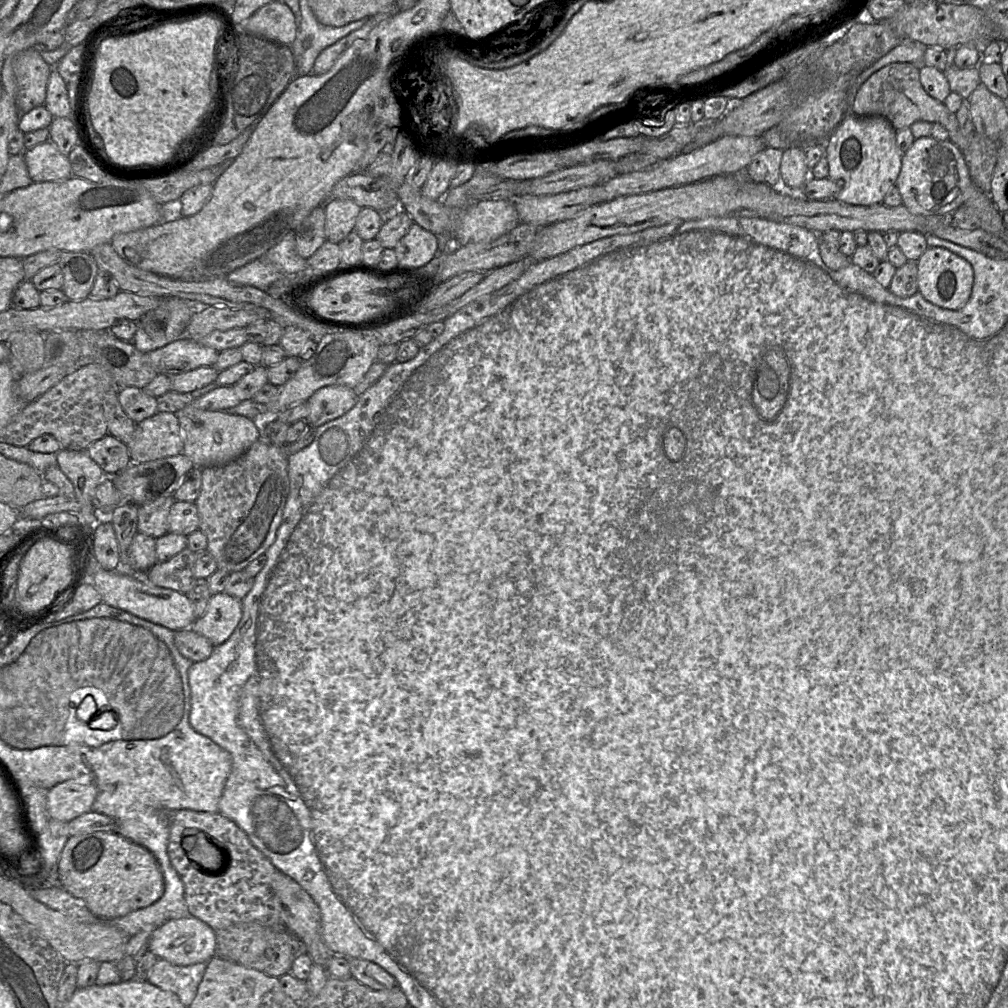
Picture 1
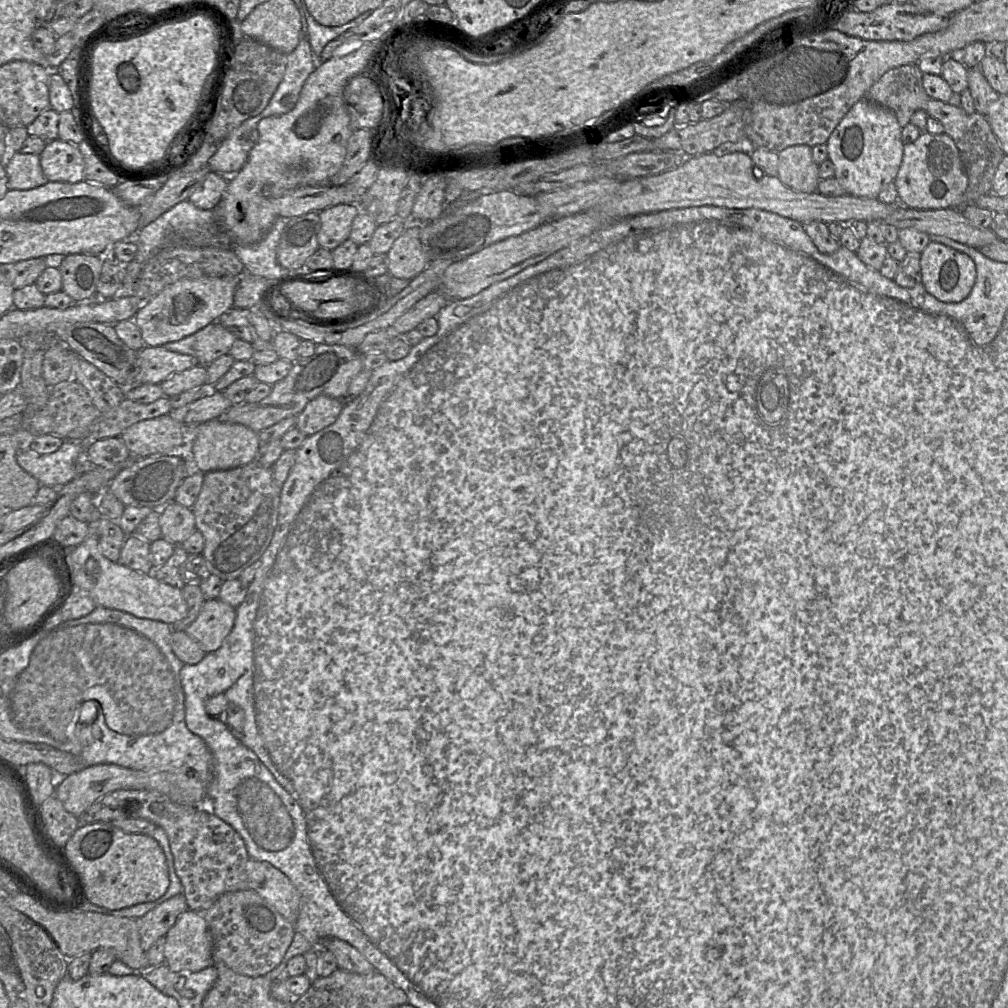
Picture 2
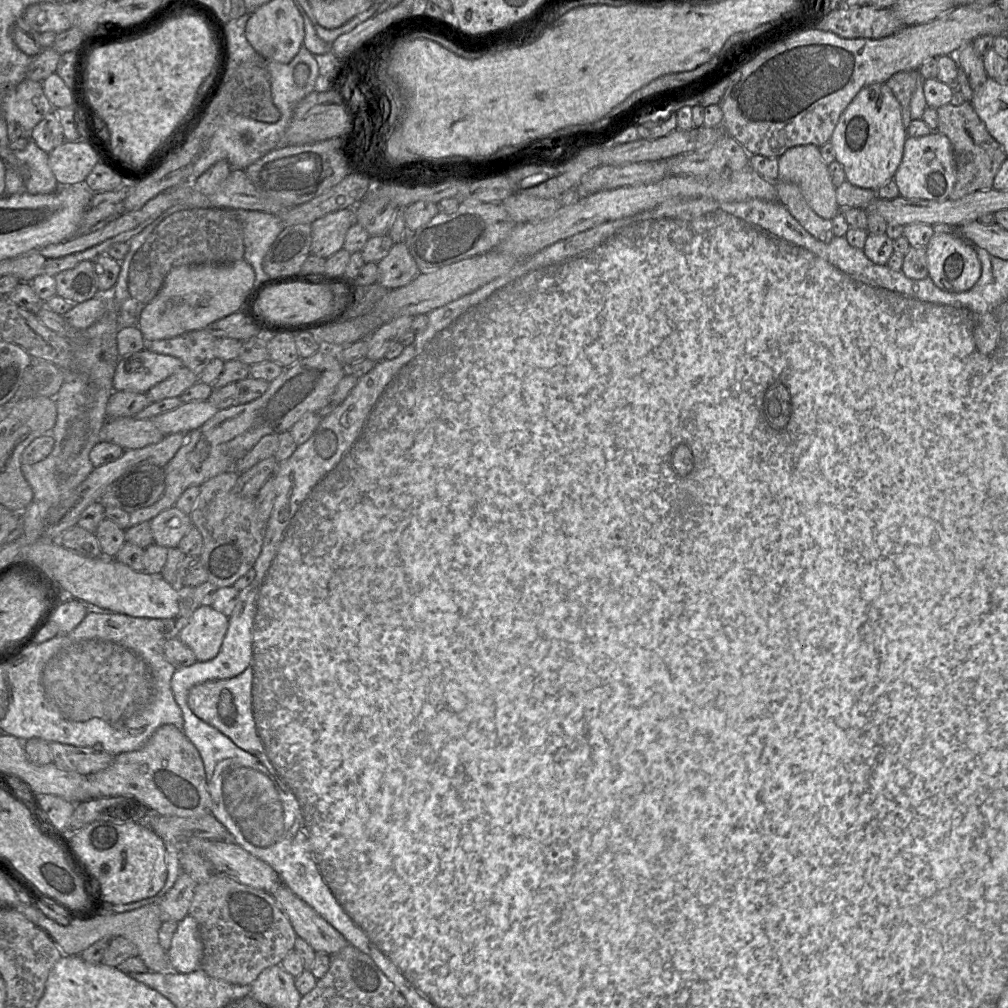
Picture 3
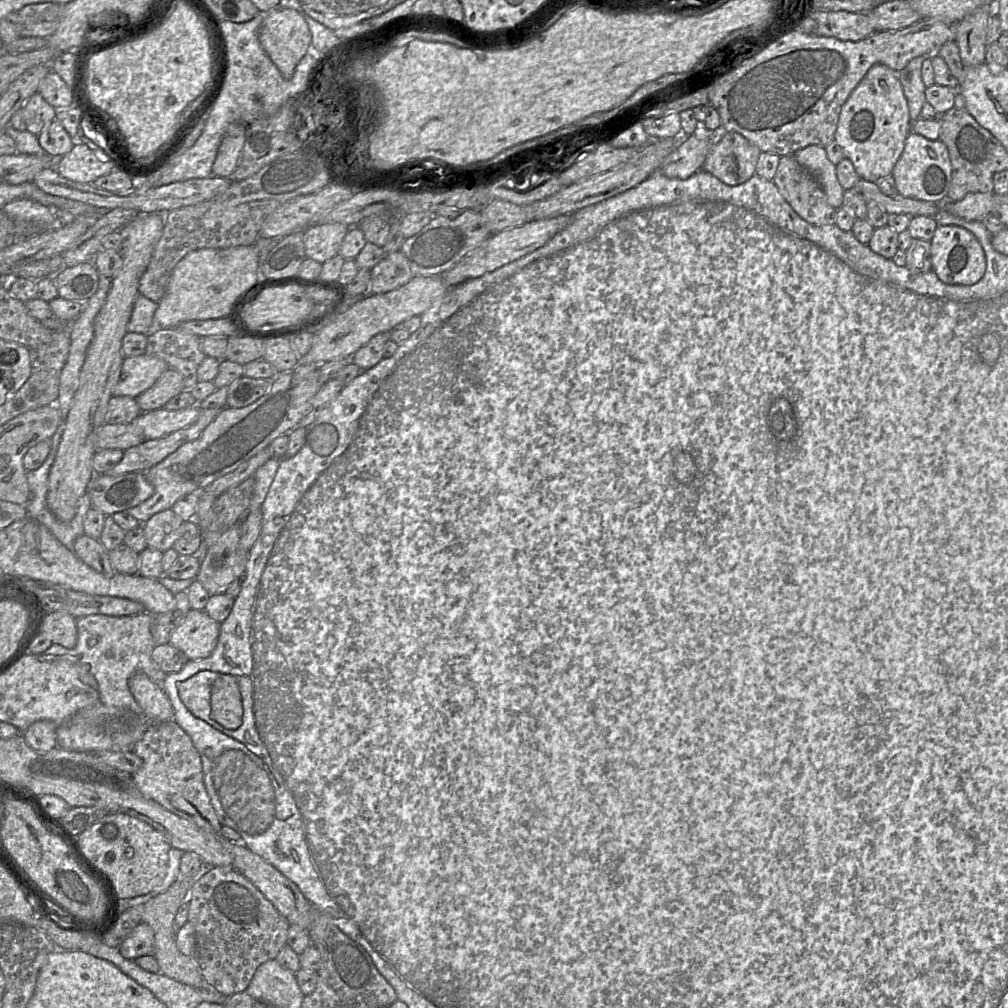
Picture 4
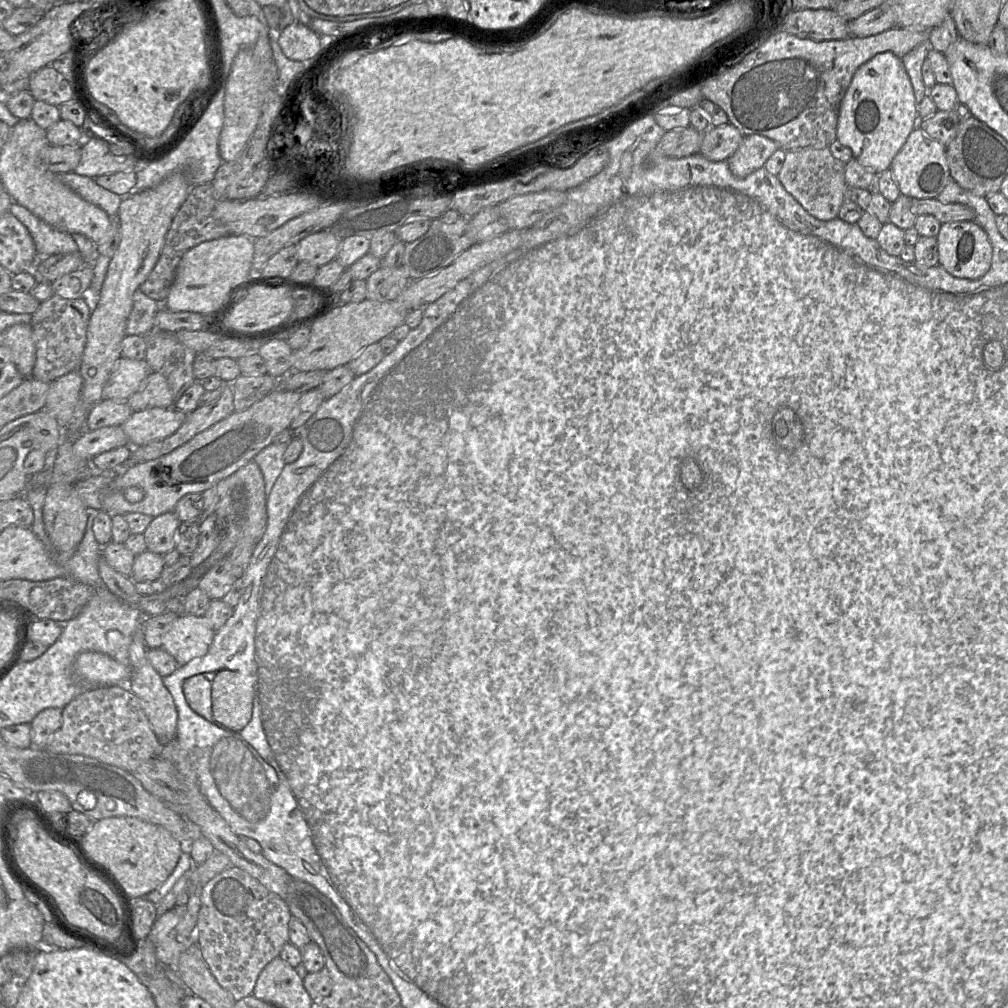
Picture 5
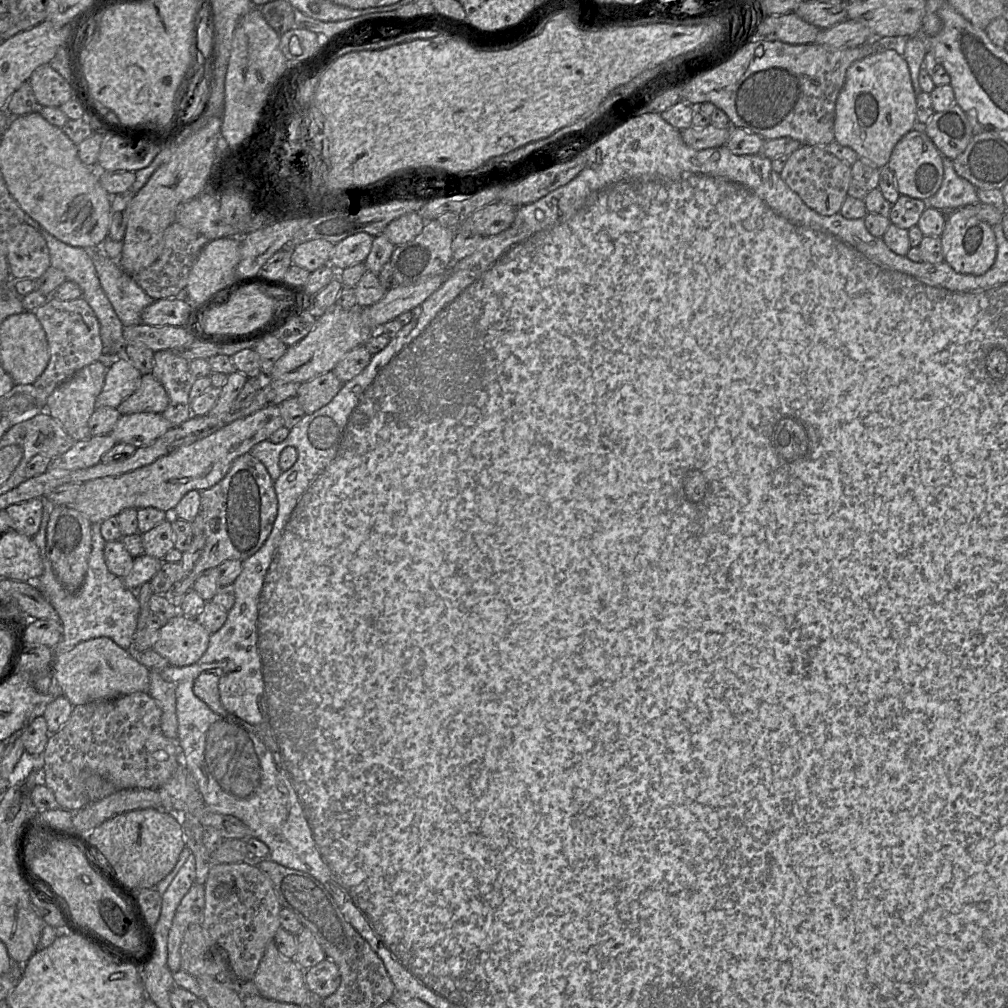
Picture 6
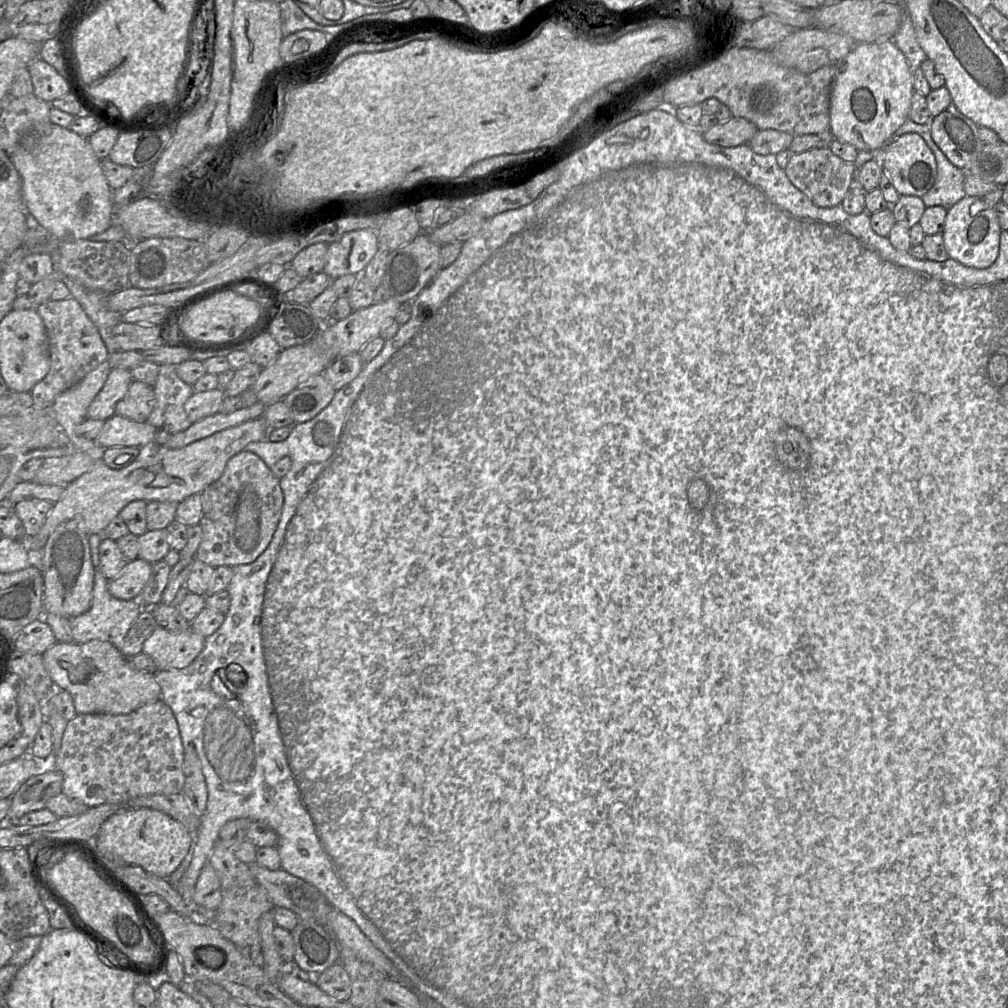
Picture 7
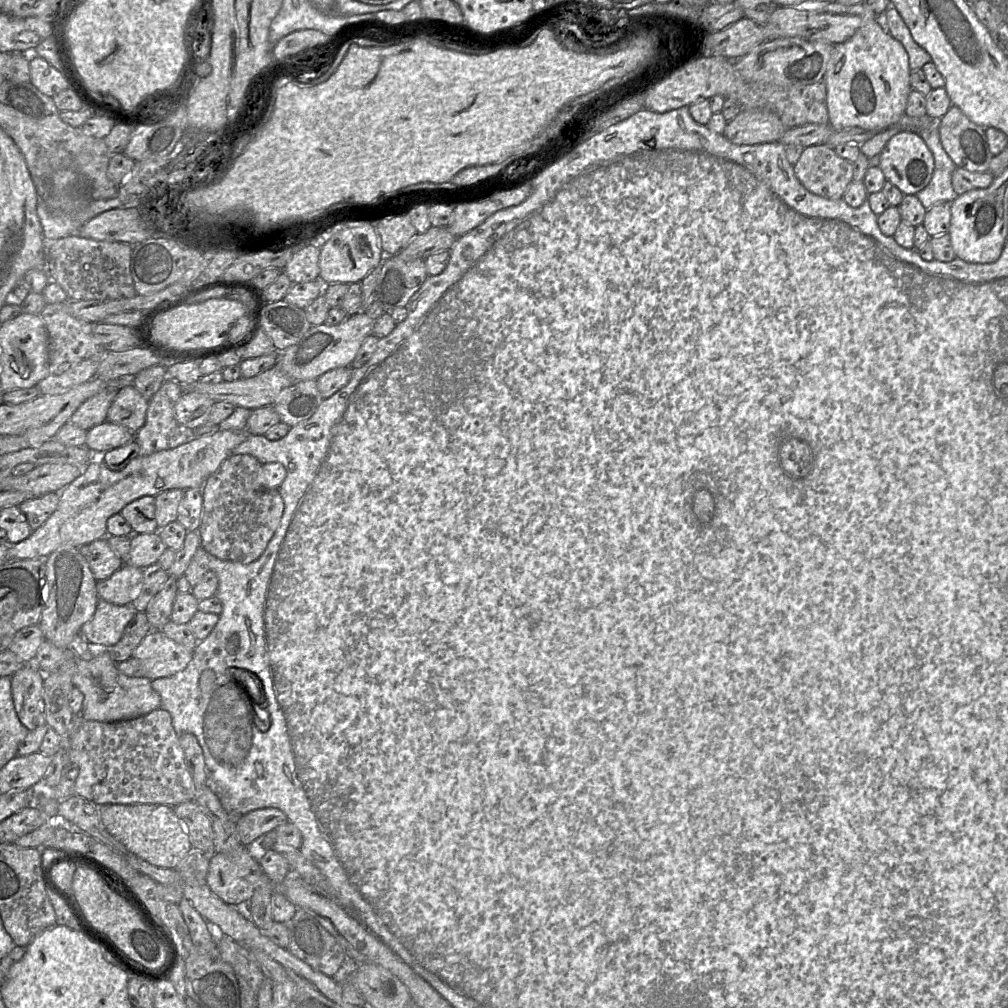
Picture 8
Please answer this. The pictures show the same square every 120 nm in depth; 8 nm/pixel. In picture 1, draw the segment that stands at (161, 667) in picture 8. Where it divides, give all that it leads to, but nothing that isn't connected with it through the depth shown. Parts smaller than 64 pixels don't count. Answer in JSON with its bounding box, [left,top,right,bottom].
[190,592,242,646]

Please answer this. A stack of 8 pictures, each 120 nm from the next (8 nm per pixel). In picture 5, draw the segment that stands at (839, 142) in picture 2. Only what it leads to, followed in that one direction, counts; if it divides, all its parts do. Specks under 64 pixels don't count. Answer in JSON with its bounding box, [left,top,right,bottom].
[836,52,921,175]

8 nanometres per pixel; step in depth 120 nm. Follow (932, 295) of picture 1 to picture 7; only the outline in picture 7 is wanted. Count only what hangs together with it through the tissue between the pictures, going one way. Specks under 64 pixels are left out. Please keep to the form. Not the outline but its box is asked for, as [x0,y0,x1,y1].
[942,188,1002,269]

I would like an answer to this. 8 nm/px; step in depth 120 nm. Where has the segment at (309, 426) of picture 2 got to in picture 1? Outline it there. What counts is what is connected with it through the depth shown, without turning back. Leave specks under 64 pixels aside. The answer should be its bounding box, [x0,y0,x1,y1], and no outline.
[307,385,358,428]

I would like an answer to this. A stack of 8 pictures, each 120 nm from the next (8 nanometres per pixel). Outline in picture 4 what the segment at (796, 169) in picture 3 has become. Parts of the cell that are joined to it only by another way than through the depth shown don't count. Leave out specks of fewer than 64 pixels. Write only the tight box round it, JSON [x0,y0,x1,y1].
[793,145,845,209]

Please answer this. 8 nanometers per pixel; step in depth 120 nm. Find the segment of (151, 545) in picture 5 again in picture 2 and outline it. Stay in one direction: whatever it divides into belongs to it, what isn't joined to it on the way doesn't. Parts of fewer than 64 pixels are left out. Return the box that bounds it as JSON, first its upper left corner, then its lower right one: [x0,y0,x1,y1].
[159,501,196,545]

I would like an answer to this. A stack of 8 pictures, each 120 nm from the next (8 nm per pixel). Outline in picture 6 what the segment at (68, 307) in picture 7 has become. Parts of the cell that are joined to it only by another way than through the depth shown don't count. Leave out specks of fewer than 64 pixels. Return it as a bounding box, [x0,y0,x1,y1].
[33,297,104,410]

